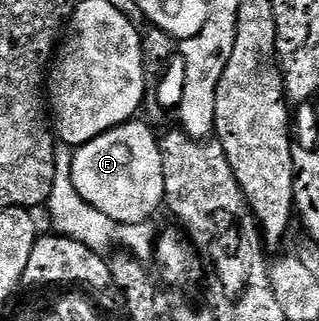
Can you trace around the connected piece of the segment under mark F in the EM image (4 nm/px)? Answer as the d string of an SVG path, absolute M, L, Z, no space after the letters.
M131 119L124 125L118 125L106 133L101 133L87 145L77 146L73 150L71 179L80 199L87 205L96 207L96 211L108 215L108 219L119 221L121 225L135 225L150 221L153 218L153 213L158 208L161 210L166 200L162 147L159 138L157 136L154 138L154 133L155 130L144 121Z

